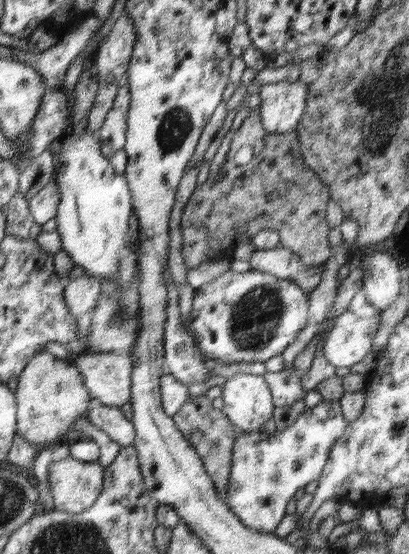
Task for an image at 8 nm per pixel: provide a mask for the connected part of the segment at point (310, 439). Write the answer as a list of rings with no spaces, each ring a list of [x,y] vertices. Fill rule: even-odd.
[[[323,400],[316,407],[305,408],[289,428],[274,434],[238,433],[233,443],[229,484],[225,501],[247,527],[273,533],[283,520],[289,500],[299,488],[318,480],[335,441],[341,438],[348,422],[340,402]]]

